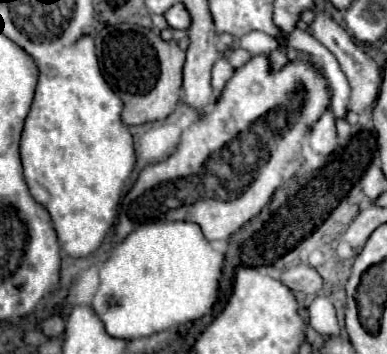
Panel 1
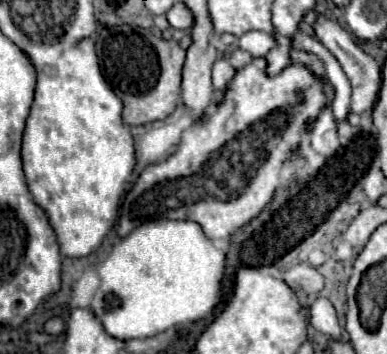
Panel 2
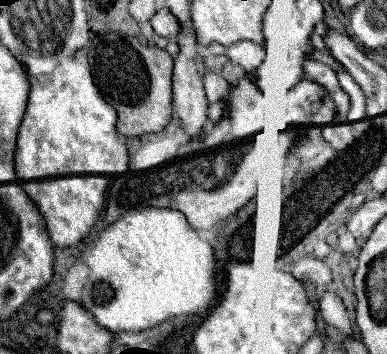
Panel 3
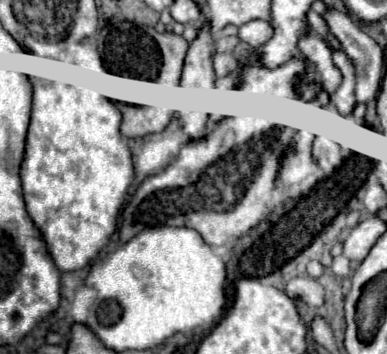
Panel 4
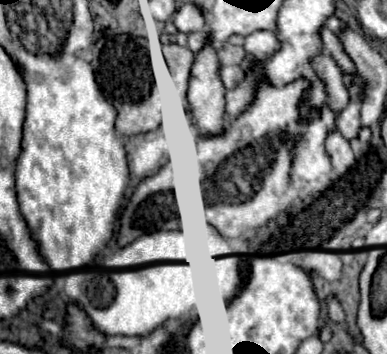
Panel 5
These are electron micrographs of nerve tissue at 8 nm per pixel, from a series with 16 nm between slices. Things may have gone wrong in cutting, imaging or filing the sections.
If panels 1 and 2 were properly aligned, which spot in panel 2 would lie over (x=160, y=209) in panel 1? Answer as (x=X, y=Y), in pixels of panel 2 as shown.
(x=160, y=209)

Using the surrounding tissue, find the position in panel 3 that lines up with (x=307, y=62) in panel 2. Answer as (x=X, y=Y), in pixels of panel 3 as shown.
(x=318, y=73)

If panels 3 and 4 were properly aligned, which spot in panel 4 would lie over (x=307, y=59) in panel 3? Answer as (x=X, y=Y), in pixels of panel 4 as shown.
(x=300, y=35)

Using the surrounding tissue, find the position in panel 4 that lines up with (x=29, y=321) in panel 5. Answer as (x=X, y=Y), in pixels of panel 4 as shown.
(x=34, y=347)

